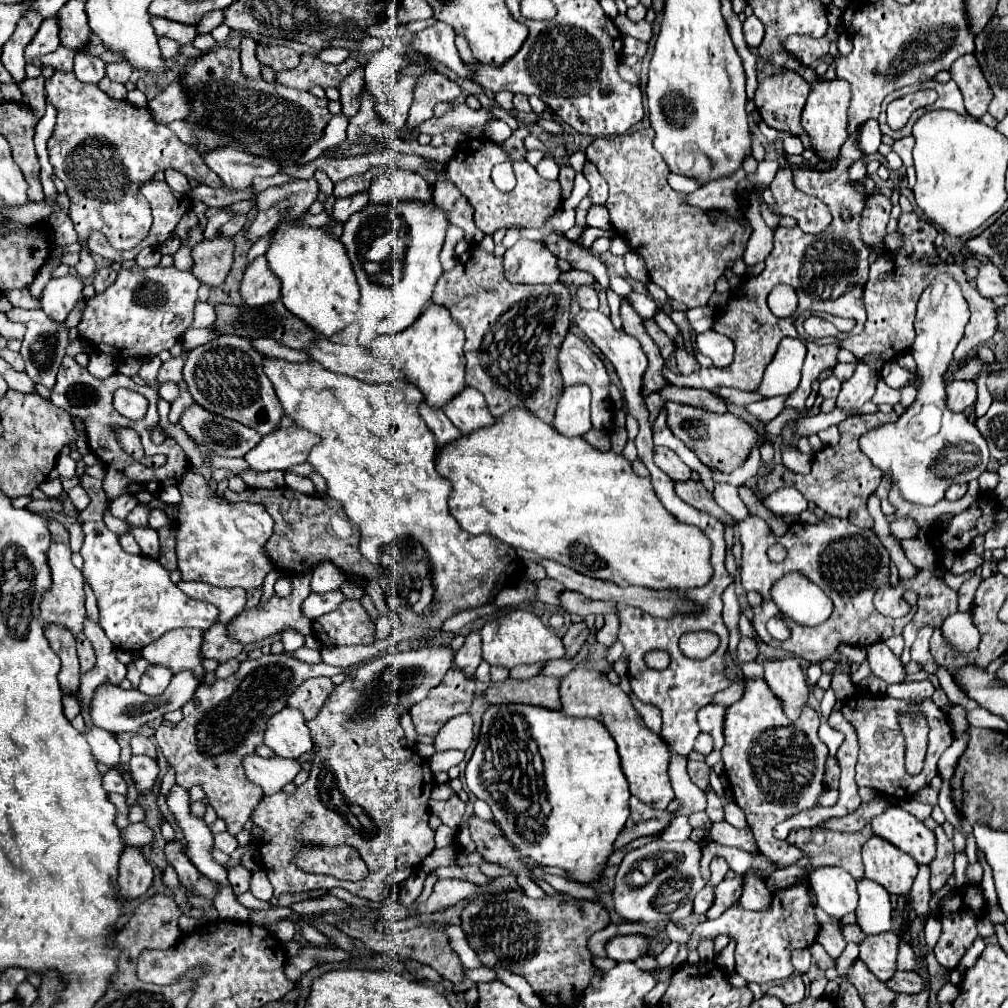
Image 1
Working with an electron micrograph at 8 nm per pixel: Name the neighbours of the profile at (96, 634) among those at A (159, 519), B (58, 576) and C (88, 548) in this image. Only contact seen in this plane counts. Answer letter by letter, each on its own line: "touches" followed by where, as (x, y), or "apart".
A: apart
B: touches (81, 624)
C: touches (106, 635)

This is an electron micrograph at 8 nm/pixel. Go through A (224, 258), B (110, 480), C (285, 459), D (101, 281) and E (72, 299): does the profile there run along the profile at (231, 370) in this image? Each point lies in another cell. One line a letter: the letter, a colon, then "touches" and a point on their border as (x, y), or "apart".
A: apart
B: touches (185, 365)
C: touches (270, 432)
D: apart
E: apart

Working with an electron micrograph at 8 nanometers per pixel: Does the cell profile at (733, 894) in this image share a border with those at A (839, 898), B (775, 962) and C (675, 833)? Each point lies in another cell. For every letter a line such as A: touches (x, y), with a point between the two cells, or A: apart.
A: apart
B: touches (724, 910)
C: apart

